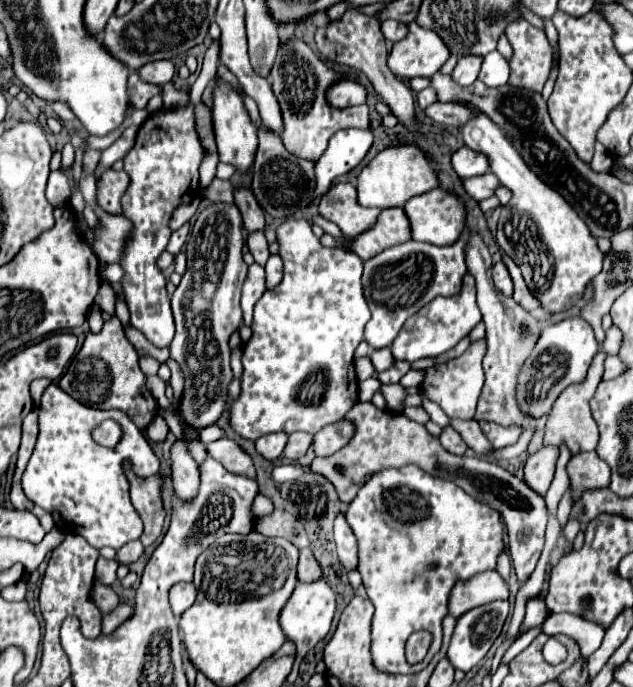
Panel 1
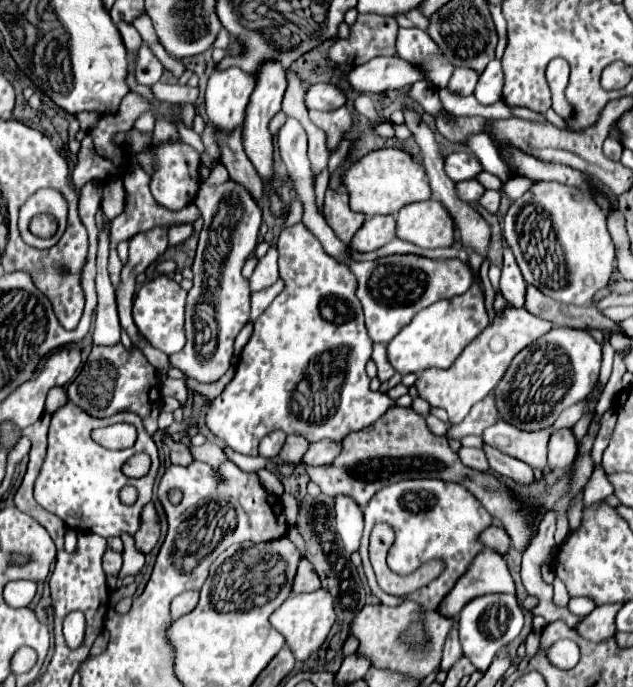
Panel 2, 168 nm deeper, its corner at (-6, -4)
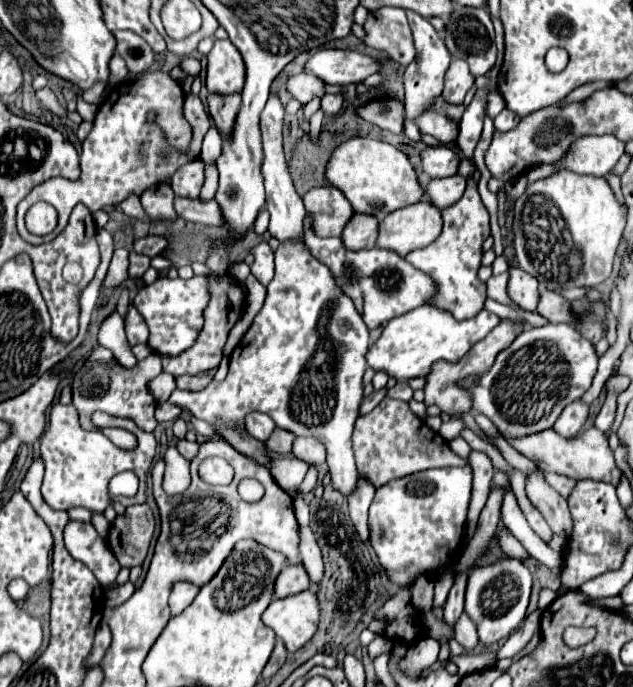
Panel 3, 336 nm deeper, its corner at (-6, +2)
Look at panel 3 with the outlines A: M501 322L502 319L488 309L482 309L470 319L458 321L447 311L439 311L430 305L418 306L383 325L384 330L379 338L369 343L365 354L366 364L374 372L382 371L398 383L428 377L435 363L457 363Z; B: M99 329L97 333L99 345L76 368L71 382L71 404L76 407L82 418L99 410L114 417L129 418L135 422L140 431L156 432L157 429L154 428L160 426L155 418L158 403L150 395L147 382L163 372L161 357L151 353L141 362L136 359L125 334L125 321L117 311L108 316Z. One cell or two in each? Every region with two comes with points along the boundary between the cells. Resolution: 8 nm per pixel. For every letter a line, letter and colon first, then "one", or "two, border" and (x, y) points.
A: one
B: two, border (99, 345), (103, 346), (124, 367), (130, 369), (139, 362)

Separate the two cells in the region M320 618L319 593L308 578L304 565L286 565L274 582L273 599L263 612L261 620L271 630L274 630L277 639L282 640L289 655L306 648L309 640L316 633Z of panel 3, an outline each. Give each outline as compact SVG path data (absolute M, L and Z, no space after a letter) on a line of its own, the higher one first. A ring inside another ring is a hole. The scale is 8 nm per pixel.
M286 565L274 582L273 599L284 599L287 596L299 594L313 586L308 578L304 565Z
M316 588L303 590L299 594L287 596L284 599L272 599L270 605L263 612L261 620L271 630L274 630L277 639L282 640L289 655L300 650L302 646L306 648L309 640L316 633L320 618L319 593Z

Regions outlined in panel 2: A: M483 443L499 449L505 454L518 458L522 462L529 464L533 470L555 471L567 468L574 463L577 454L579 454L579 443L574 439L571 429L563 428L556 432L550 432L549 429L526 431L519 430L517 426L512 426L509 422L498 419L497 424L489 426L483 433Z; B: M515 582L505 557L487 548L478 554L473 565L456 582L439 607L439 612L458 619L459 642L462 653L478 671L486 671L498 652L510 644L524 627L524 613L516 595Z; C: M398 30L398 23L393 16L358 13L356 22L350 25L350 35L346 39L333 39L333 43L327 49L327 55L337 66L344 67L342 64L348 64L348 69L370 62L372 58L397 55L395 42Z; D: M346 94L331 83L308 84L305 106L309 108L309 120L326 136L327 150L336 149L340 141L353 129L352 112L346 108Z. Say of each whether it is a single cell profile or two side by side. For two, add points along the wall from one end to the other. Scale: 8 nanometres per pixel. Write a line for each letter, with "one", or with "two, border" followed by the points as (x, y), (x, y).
A: two, border (551, 432), (546, 445), (546, 466), (548, 469)
B: two, border (514, 596), (510, 593), (486, 593), (475, 597), (459, 612), (458, 618)
C: one
D: two, border (344, 107), (341, 106), (332, 110), (309, 109)

